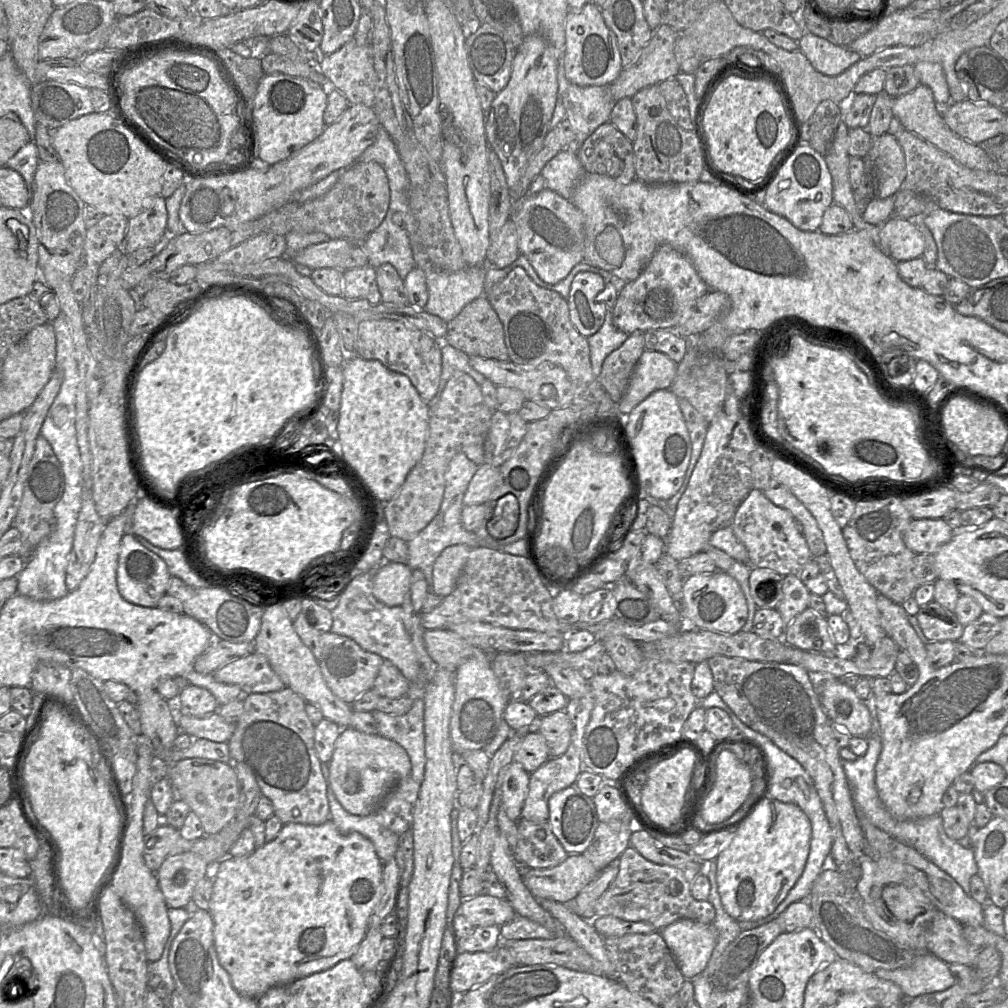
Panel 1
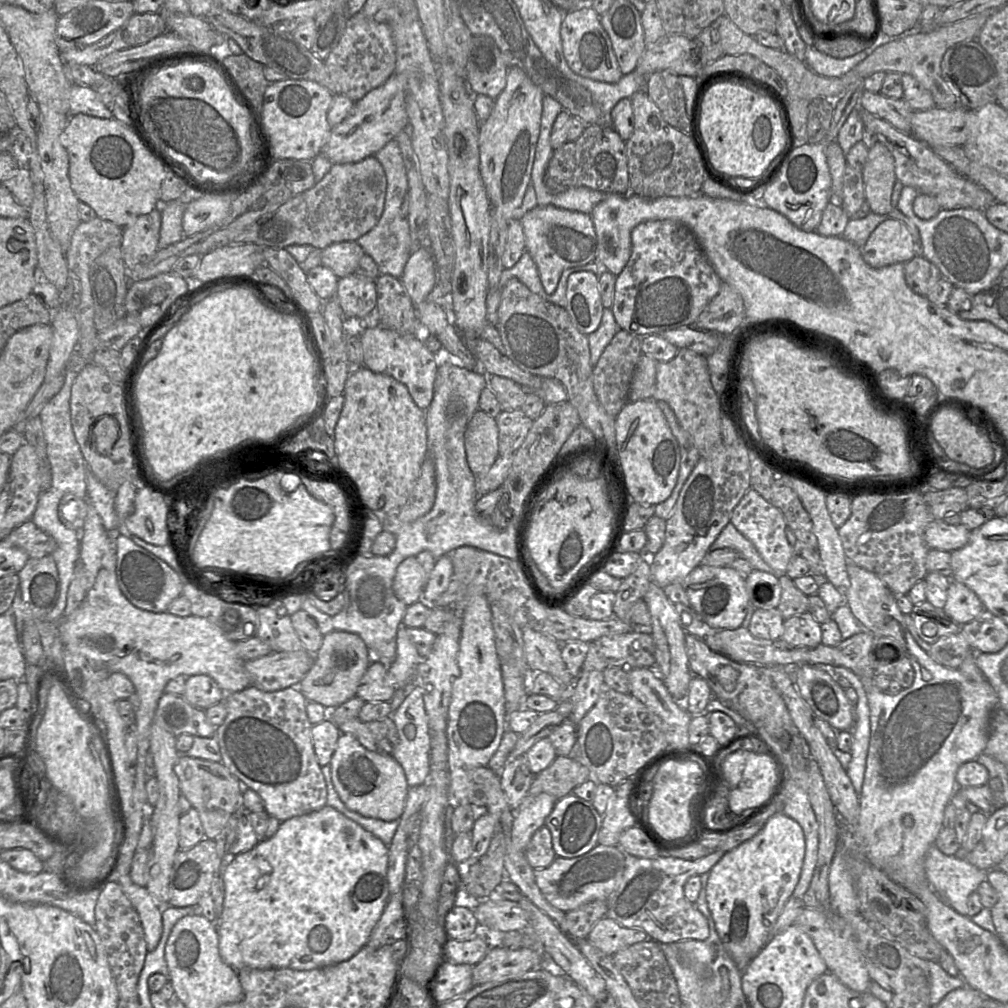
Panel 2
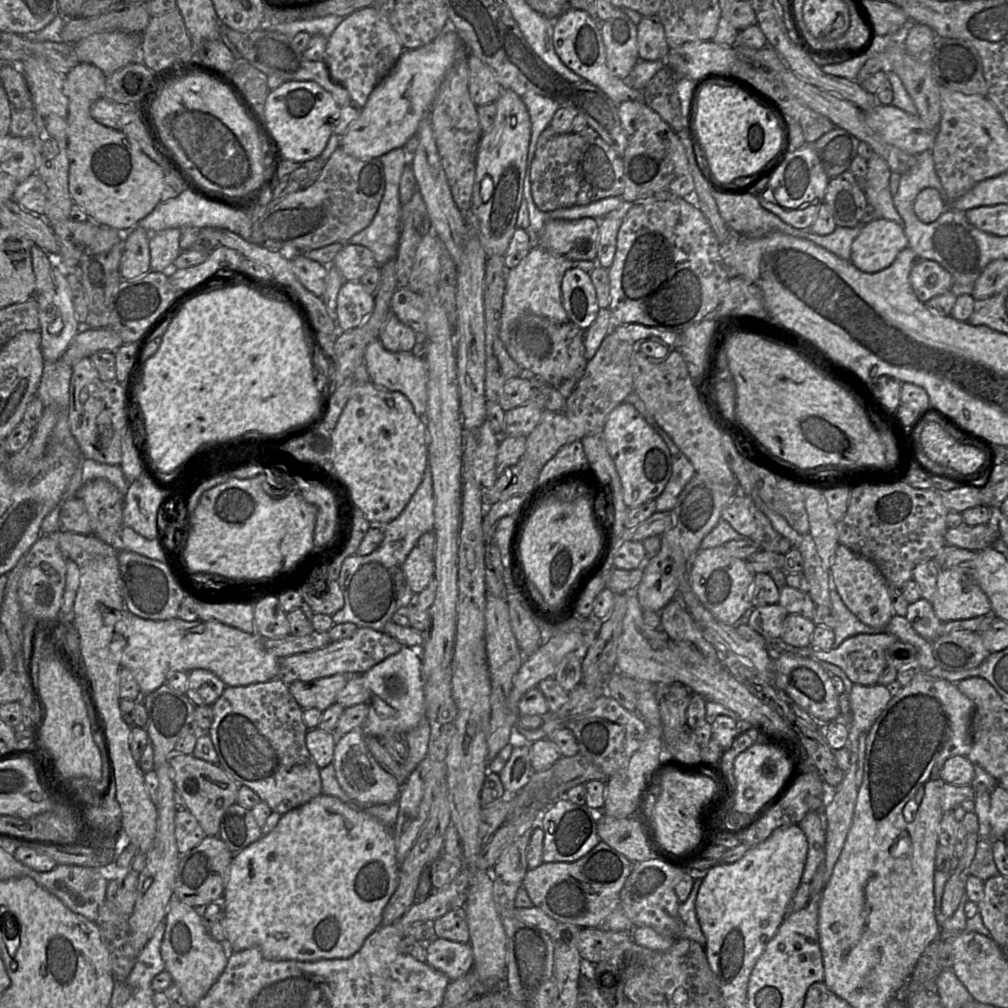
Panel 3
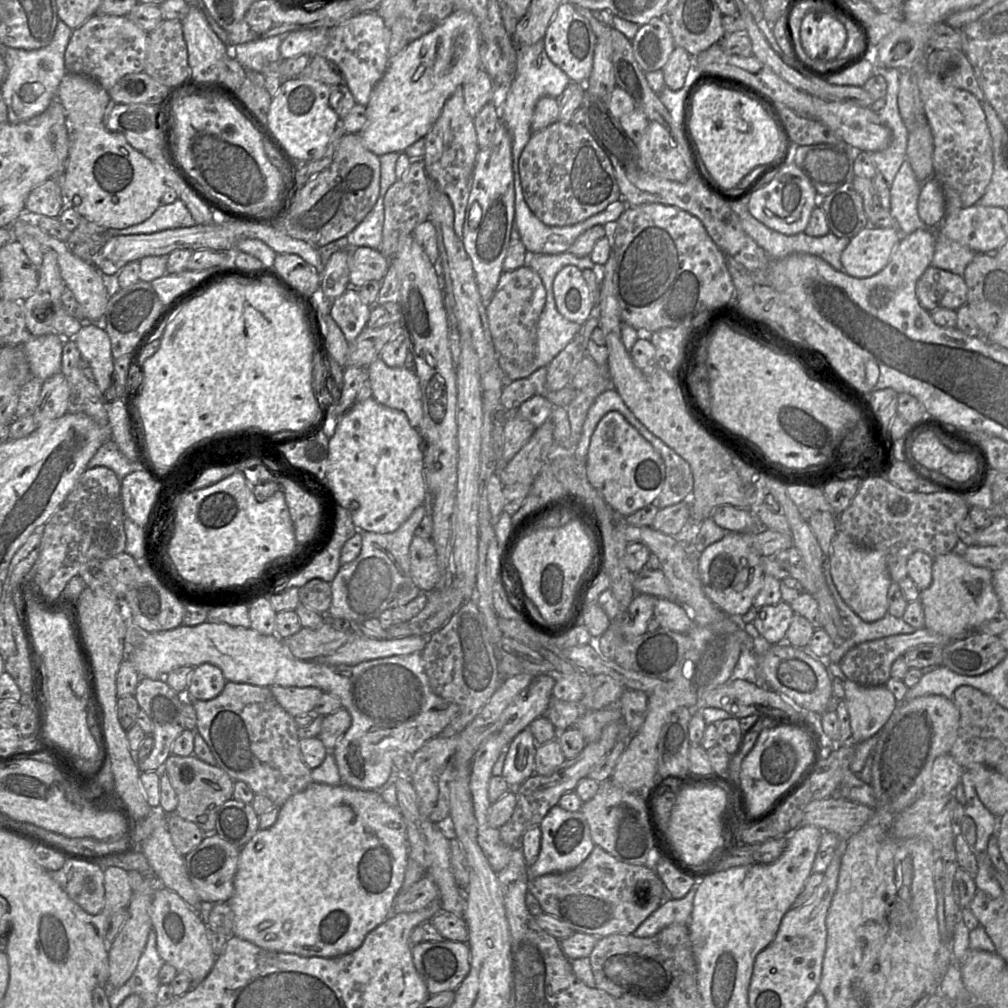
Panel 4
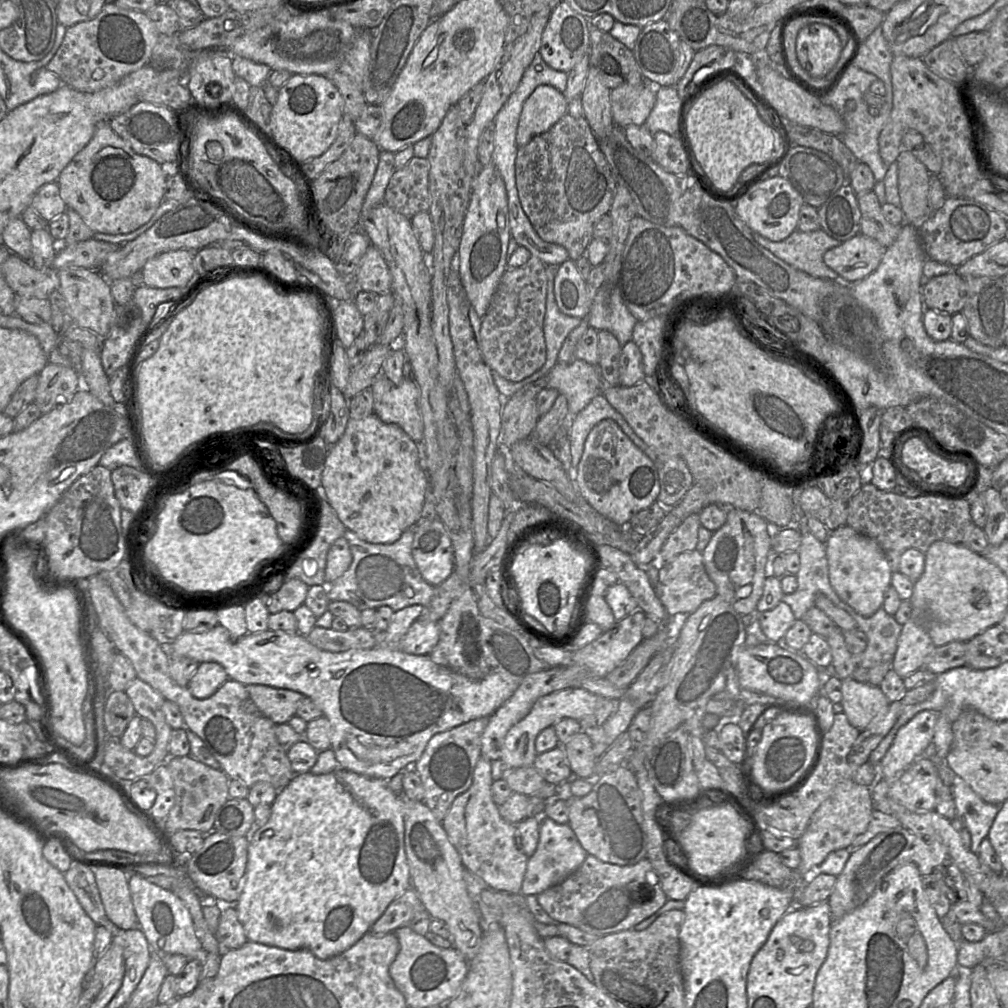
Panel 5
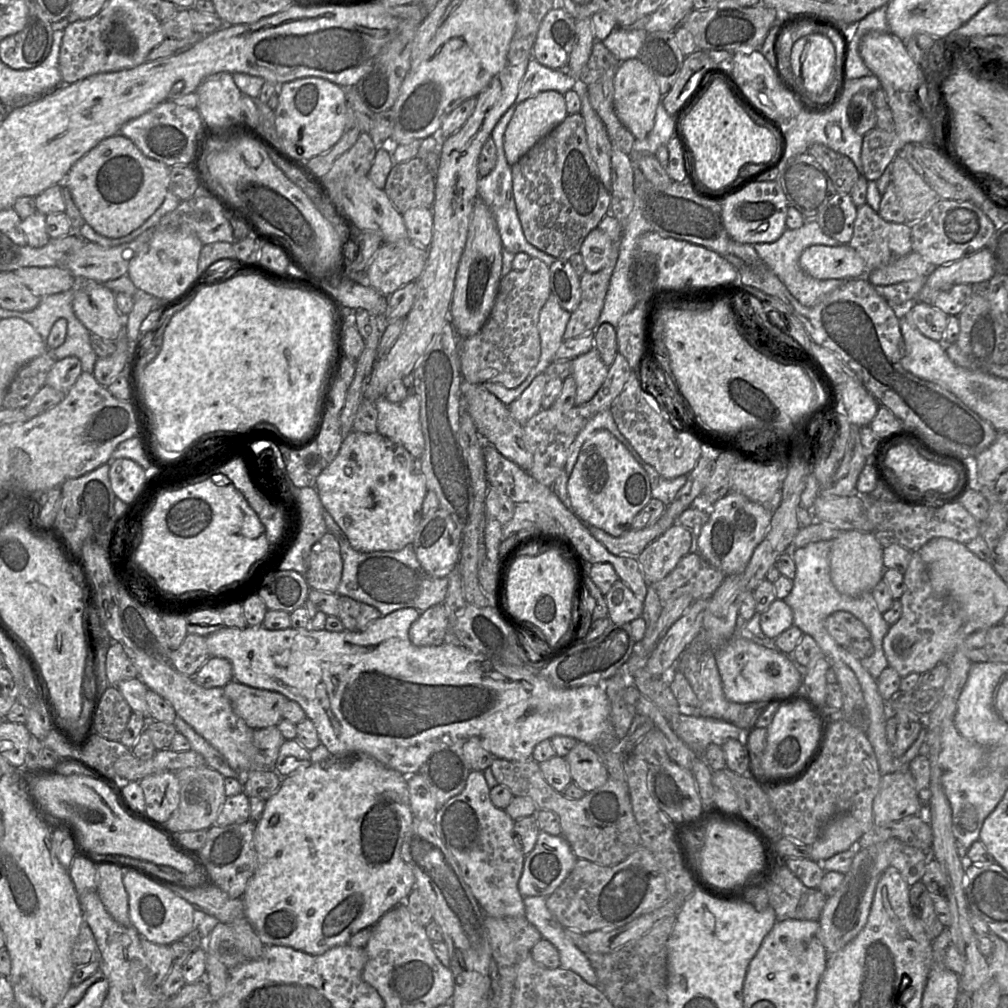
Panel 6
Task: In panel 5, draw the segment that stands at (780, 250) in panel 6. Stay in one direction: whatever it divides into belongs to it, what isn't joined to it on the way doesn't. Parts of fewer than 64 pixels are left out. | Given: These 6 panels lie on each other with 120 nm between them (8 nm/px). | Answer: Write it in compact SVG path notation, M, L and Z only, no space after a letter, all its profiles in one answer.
M821 228L811 232L796 229L780 242L771 241L756 232L753 232L753 238L779 259L813 277L843 280L823 261L825 252L842 242L832 238Z

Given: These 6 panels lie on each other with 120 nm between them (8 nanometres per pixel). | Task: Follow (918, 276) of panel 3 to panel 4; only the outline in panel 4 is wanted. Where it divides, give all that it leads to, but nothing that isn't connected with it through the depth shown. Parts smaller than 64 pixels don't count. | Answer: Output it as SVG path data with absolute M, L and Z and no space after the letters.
M929 266L916 283L916 295L927 311L957 310L966 304L967 286L961 275Z

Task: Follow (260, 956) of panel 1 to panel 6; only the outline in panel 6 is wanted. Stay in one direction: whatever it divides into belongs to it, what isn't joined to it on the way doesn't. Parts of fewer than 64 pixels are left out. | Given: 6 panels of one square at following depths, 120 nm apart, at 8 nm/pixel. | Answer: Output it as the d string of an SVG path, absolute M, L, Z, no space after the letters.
M352 752L345 756L330 756L319 763L299 767L287 777L281 778L277 792L266 800L261 817L256 822L256 870L242 896L245 918L257 931L264 945L291 947L311 955L321 955L333 947L347 944L352 935L375 925L391 908L401 902L405 904L405 899L415 886L411 866L401 857L402 843L414 818L409 803L407 777L364 753Z

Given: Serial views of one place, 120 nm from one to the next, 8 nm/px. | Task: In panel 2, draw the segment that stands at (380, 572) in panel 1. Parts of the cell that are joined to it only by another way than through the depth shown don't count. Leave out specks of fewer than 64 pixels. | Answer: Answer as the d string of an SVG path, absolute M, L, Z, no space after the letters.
M416 556L402 561L393 581L396 597L407 607L422 599L423 589L427 583L427 575Z

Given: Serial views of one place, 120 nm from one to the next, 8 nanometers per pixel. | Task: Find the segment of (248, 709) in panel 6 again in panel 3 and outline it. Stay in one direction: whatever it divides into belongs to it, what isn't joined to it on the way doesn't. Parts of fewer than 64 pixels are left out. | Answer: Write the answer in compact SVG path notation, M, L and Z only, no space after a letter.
M338 674L310 682L294 681L288 685L291 695L303 709L317 708L324 712L336 703L338 693L353 675Z

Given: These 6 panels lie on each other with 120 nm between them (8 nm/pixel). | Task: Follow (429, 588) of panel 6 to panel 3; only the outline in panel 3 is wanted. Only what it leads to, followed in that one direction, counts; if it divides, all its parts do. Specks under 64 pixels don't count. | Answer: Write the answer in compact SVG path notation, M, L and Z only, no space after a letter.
M427 459L423 480L402 513L388 524L372 524L371 527L380 527L384 533L380 546L371 554L352 555L344 560L338 583L345 603L341 610L332 615L334 624L354 623L358 628L371 628L382 632L398 609L413 603L416 595L407 583L403 564L417 545L419 537L433 531L434 506L432 474Z

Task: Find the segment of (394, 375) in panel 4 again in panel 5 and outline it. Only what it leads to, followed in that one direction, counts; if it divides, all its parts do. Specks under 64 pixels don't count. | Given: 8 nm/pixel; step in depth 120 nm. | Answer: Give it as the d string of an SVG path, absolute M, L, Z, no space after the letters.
M385 375L378 376L371 386L374 399L374 414L384 423L396 424L402 428L407 435L416 443L421 443L423 439L423 421L419 408L420 390L415 381L403 379L400 384L394 384Z

